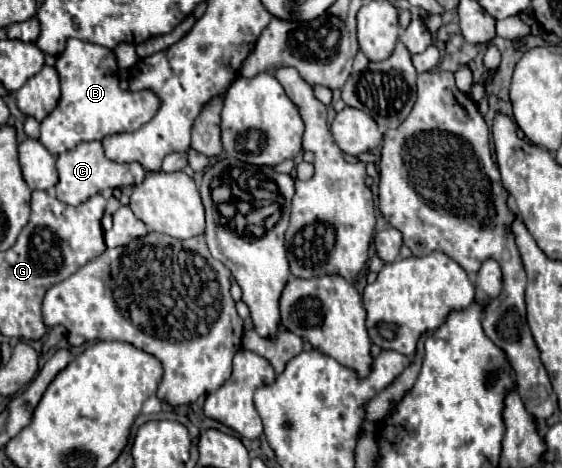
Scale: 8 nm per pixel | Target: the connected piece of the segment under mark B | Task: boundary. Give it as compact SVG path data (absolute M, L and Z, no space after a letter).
M68 39L64 51L54 63L60 75L62 95L56 109L40 123L40 143L52 153L60 155L74 149L82 141L102 141L114 133L138 131L160 109L160 97L146 89L144 93L122 91L118 85L118 65L110 49L82 39Z

